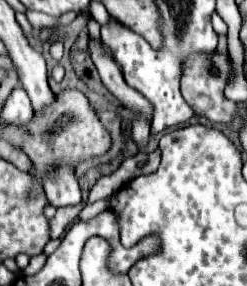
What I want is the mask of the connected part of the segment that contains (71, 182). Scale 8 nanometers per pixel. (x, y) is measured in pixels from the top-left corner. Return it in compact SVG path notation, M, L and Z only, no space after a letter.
M61 168L57 174L53 174L49 180L45 180L43 188L45 188L49 204L55 208L77 206L83 202L75 172L73 170L69 172L69 168Z

